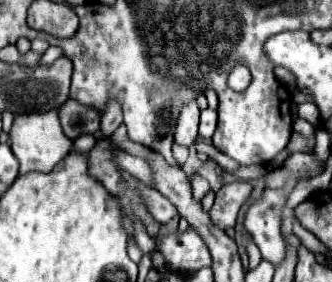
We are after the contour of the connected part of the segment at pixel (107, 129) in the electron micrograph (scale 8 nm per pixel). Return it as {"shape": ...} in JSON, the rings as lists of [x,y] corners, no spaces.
{"shape":[[[110,101],[106,113],[102,115],[102,123],[100,123],[100,131],[102,131],[100,141],[108,141],[112,137],[112,133],[120,127],[120,123],[122,123],[122,109],[116,101]]]}

